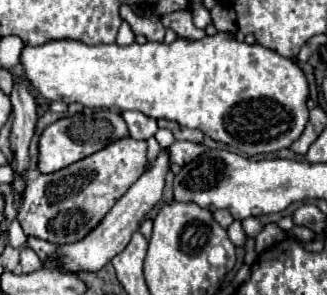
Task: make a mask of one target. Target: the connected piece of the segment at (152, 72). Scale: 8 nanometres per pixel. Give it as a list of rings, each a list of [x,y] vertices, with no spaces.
[[[216,32],[214,36],[204,36],[202,40],[178,36],[172,44],[134,42],[128,46],[88,46],[76,40],[52,40],[36,48],[24,46],[20,60],[26,80],[50,102],[80,102],[88,108],[116,108],[120,112],[138,110],[156,120],[166,118],[186,128],[198,128],[204,136],[224,142],[246,156],[270,154],[288,148],[300,138],[310,116],[310,108],[306,104],[310,98],[310,88],[300,66],[258,42],[240,42],[234,32]]]

